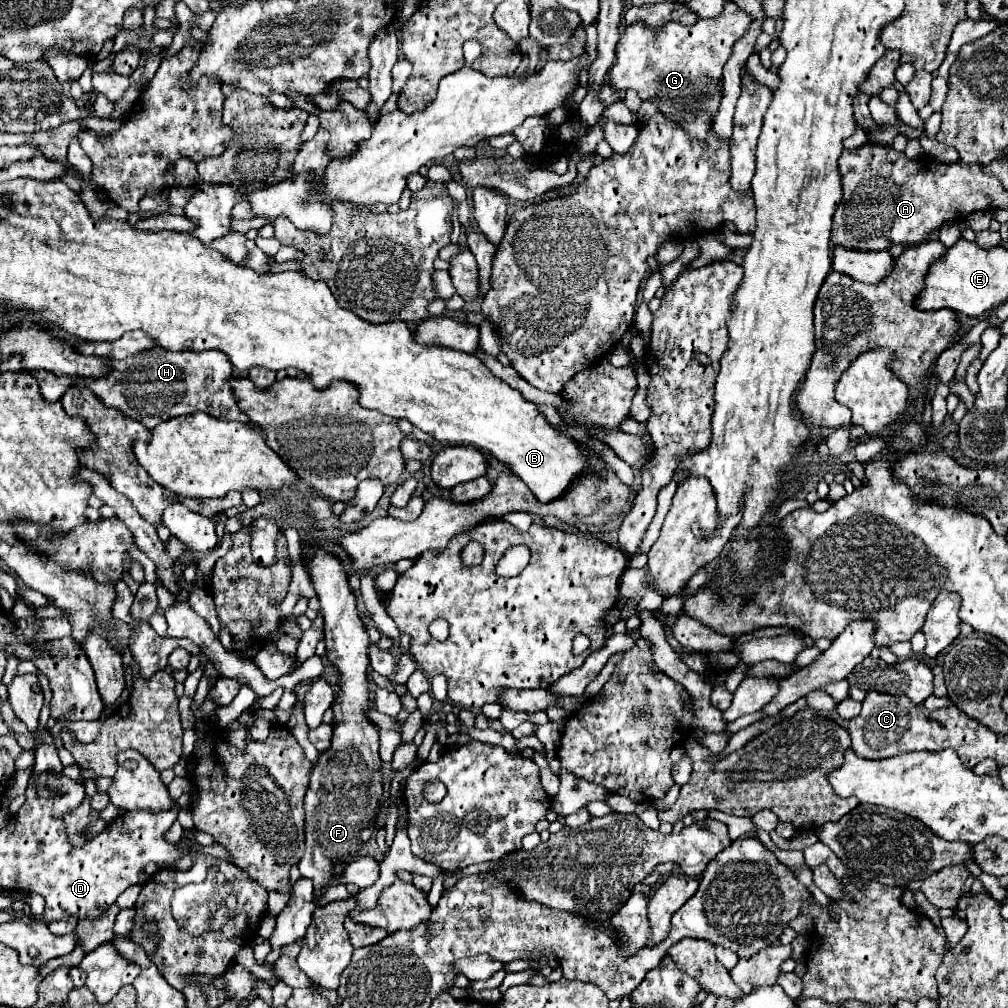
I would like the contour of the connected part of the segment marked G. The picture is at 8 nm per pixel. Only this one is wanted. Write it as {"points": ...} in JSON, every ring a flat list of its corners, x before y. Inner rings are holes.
{"points":[[724,2,724,10,720,16,704,18,704,20,700,18,690,26,684,26,680,22,668,22,662,28,654,30,654,28,648,28,644,22,626,24,620,34,620,40,616,44,616,64,612,66,612,70,608,74,610,84,616,90,626,90,626,88,636,90,636,94,642,100,652,102,658,108,658,112,662,112,668,120,680,124,680,128,686,130,690,140,702,142,712,130,714,116,716,116,720,100,724,96,722,68,732,54,732,46,744,36,744,32,748,30,750,24,752,24,752,16,746,14,744,10,740,10,734,2]]}

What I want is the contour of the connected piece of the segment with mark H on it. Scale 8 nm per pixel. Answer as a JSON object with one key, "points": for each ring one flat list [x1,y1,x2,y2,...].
{"points":[[164,348,144,350,126,360,112,360,110,372,104,378,70,378,70,376,56,376,46,370,32,370,30,374,36,378,40,386,40,394,46,402,56,402,64,396,66,388,86,386,98,396,106,406,120,410,124,416,138,420,148,430,156,428,160,422,166,422,176,416,192,414,196,410,204,410,214,418,220,420,240,420,248,422,246,416,238,410,232,388,228,384,232,376,232,364,220,350,206,350,206,352,170,352]]}

